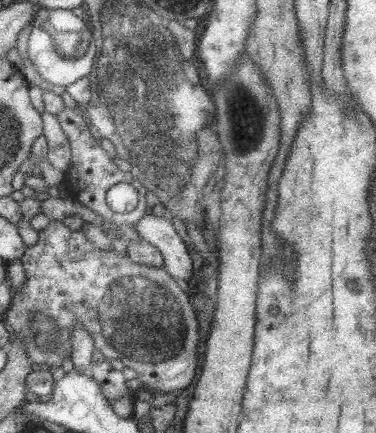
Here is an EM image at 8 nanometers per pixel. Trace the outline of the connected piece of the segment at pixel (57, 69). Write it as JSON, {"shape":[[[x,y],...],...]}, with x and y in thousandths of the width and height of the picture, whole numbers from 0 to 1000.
{"shape":[[[74,92],[72,125],[90,162],[104,171],[109,182],[125,192],[130,189],[136,196],[176,201],[184,199],[184,194],[194,194],[202,185],[234,176],[242,157],[247,157],[255,109],[250,99],[242,99],[226,118],[226,125],[205,134],[205,139],[173,139],[173,134],[162,134],[157,125],[146,125],[141,102],[136,102],[130,92],[125,92],[125,97],[120,97],[120,92]]]}

